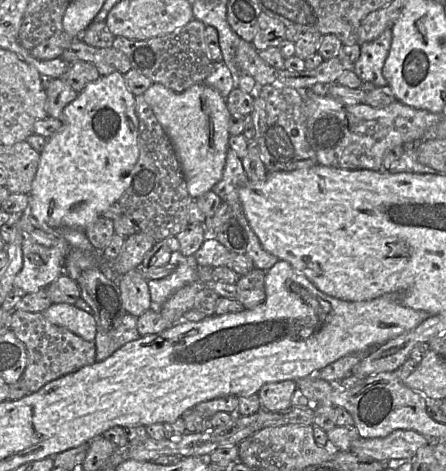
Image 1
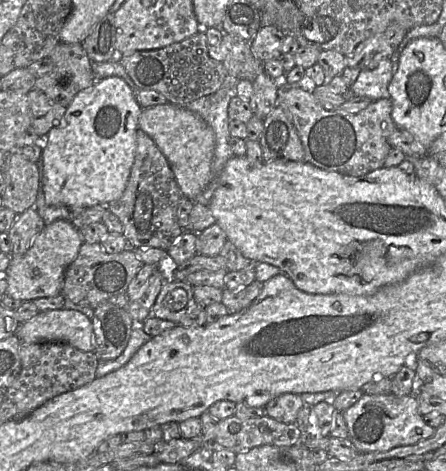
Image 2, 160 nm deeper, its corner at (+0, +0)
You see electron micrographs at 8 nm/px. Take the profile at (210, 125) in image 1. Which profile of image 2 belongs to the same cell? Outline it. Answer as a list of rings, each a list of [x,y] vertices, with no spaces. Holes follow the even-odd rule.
[[[169,102],[143,108],[138,127],[154,141],[167,159],[184,196],[193,200],[203,192],[211,180],[216,143],[213,129],[199,115]]]

